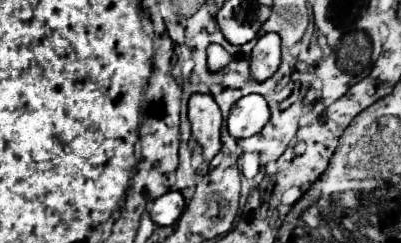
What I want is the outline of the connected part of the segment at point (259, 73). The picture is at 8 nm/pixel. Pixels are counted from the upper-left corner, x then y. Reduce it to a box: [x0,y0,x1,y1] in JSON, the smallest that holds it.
[251,32,281,82]

